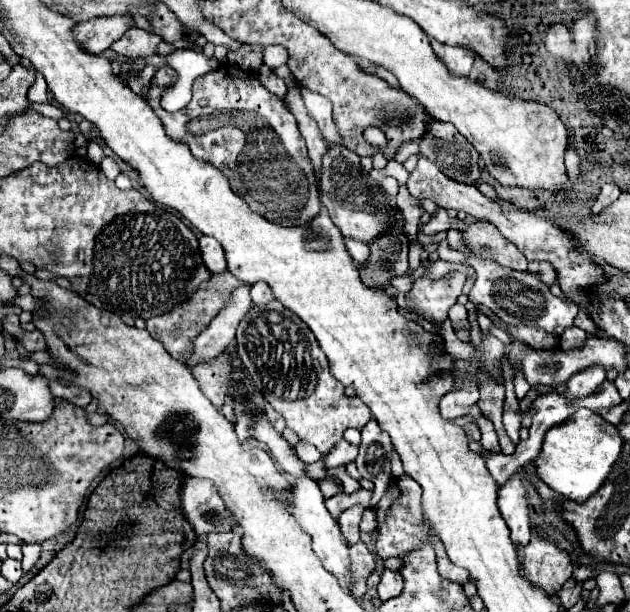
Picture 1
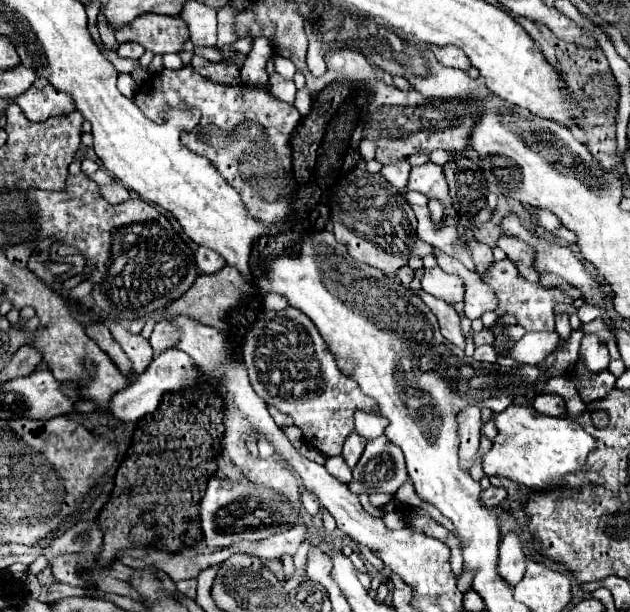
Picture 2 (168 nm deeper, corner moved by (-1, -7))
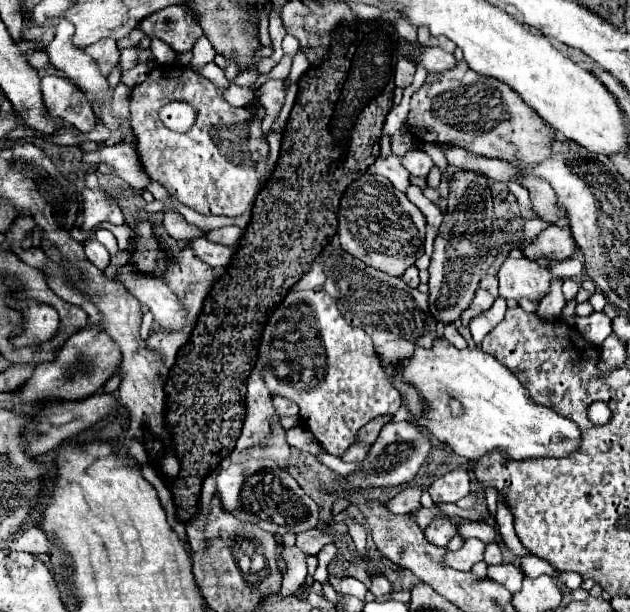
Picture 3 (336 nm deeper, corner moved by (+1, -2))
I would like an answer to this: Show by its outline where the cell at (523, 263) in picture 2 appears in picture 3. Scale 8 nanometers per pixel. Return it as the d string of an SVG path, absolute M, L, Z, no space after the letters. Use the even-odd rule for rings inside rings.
M556 224L542 230L538 236L538 242L530 242L530 244L522 246L522 252L526 254L526 258L536 260L540 256L546 256L552 262L566 260L576 250L578 250L578 244L572 236L570 226L556 226Z

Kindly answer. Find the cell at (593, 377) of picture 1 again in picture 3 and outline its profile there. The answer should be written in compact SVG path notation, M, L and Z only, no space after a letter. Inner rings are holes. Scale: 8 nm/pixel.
M604 310L602 312L592 312L586 318L578 316L574 322L576 322L578 332L596 346L600 346L612 332L612 320L606 316Z

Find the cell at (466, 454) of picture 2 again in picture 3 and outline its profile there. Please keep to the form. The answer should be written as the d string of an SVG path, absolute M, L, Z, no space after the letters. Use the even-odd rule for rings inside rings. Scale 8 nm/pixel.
M466 466L456 468L448 474L444 474L440 480L434 480L428 488L434 504L440 502L458 502L460 498L468 496L470 492L470 472Z

